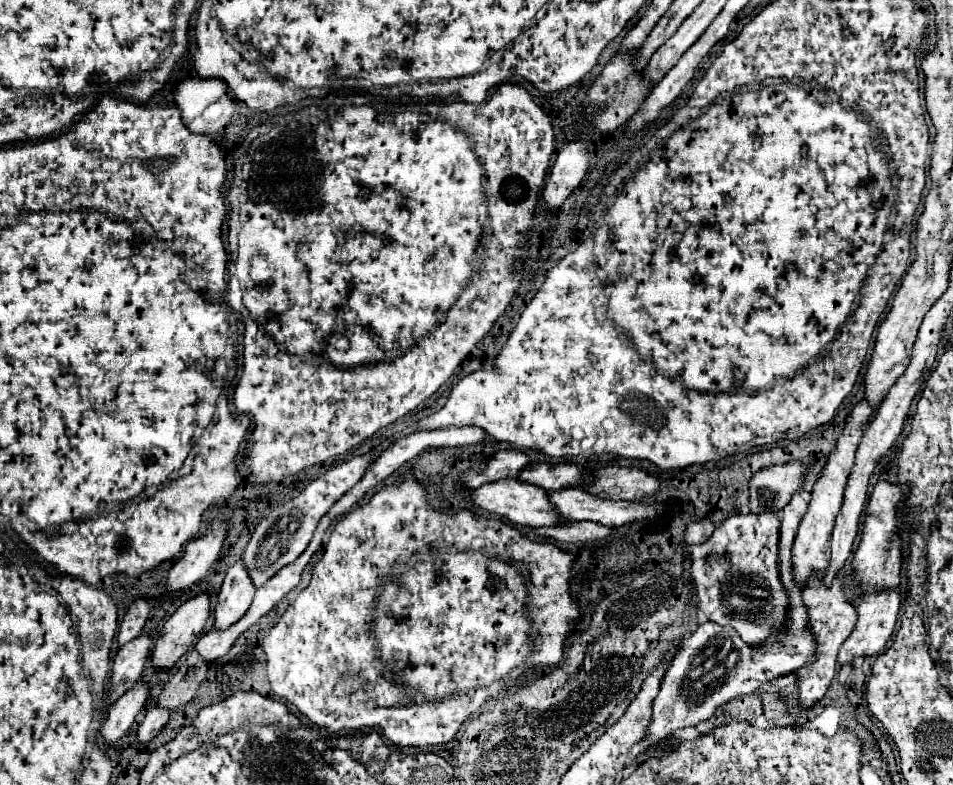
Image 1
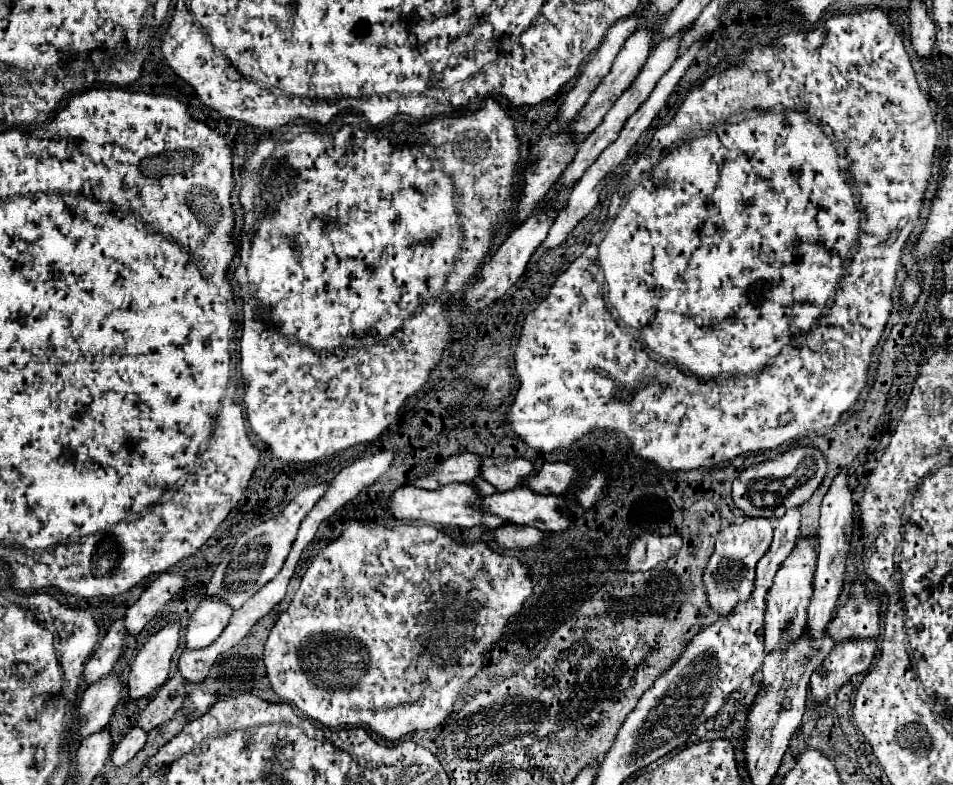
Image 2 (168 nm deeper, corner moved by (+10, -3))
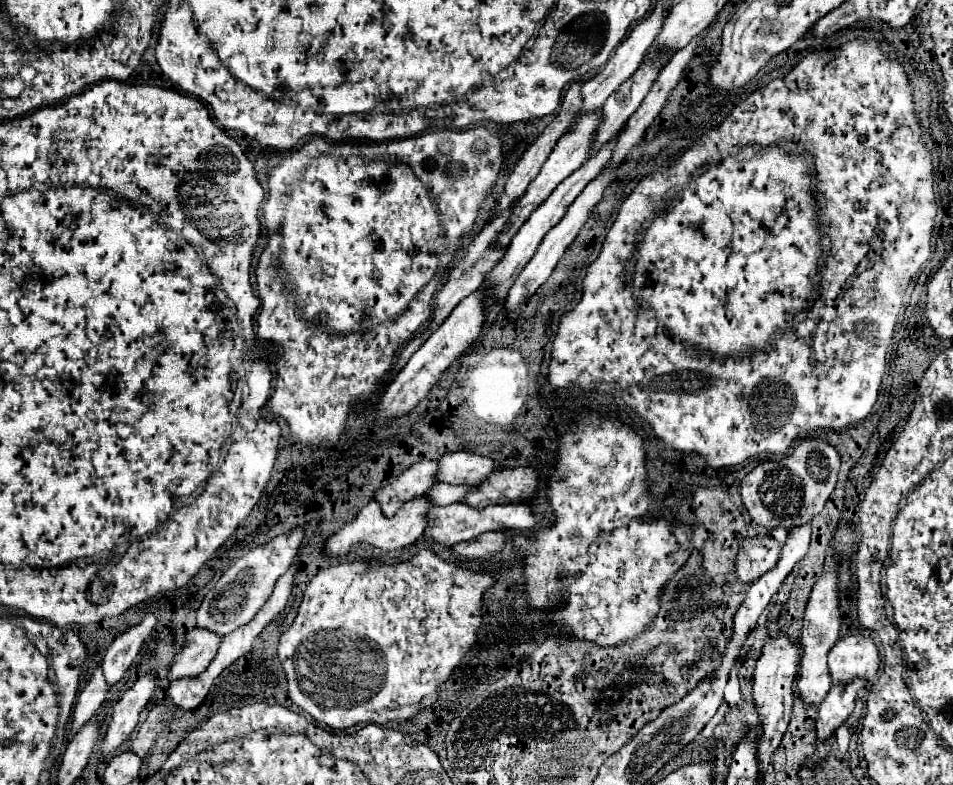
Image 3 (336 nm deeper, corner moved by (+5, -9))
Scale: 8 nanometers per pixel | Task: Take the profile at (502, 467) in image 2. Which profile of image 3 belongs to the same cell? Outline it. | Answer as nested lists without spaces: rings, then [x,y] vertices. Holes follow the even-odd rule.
[[[455,451],[455,453],[445,453],[439,459],[439,481],[441,483],[451,483],[451,485],[479,485],[485,481],[493,471],[501,469],[503,465],[489,459],[481,457],[475,453],[467,451]]]

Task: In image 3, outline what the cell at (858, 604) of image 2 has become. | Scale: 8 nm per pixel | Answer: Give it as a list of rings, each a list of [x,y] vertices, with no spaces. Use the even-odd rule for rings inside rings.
[[[869,635],[841,637],[829,651],[833,683],[849,683],[855,677],[873,679],[879,671],[879,649]]]

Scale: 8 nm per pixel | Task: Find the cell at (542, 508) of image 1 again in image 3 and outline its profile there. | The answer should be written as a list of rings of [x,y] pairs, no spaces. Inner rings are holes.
[[[421,495],[413,501],[407,501],[393,517],[385,517],[381,513],[381,505],[377,505],[377,501],[371,501],[357,513],[357,517],[349,525],[345,525],[341,531],[337,531],[335,535],[331,535],[325,541],[325,553],[329,557],[343,557],[355,545],[371,545],[371,547],[377,547],[381,551],[393,551],[393,549],[411,545],[423,535],[423,531],[429,523],[429,513],[433,507],[435,507],[435,503],[431,501],[431,497]]]

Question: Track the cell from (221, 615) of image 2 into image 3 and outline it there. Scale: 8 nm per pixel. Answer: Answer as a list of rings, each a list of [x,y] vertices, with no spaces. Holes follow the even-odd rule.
[[[197,627],[191,629],[187,633],[183,651],[175,657],[169,669],[169,679],[173,681],[177,677],[195,677],[203,673],[213,661],[219,645],[221,637],[217,637],[217,633],[209,633],[207,629],[197,629]]]

